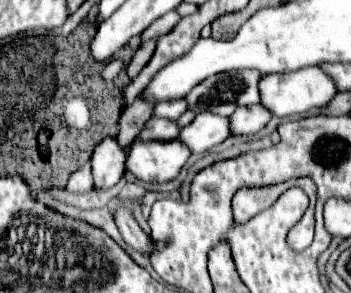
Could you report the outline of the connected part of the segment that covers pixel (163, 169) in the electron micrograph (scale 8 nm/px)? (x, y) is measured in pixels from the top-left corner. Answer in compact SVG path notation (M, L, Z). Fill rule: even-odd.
M177 140L133 142L127 158L127 172L137 180L165 184L177 178L191 152Z

